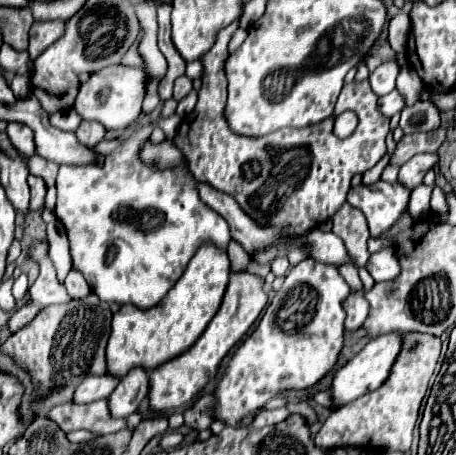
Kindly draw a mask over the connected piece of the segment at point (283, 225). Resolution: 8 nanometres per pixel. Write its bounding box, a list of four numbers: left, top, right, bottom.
[174,18,390,234]

